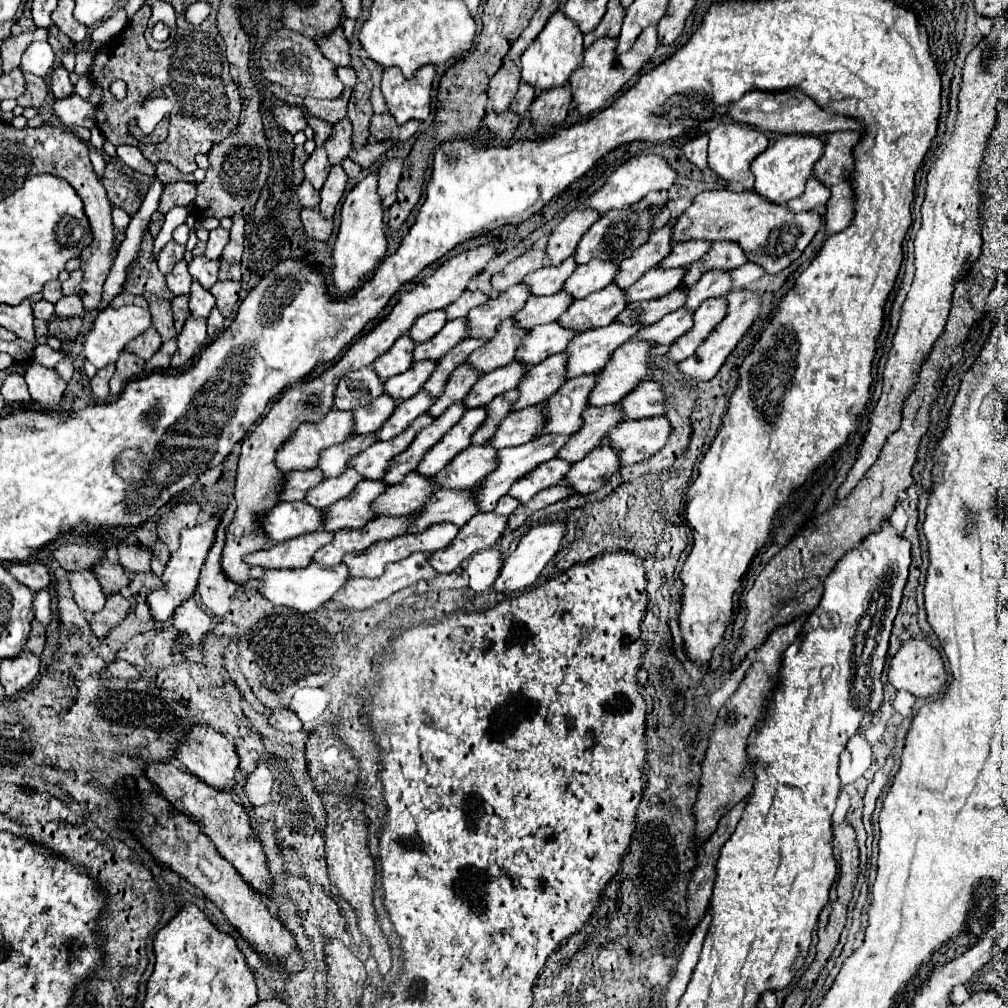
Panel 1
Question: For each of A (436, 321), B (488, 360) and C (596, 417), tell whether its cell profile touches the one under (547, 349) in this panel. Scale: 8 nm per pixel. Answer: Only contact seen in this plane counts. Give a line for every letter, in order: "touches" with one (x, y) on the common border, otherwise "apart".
A: apart
B: touches (520, 345)
C: apart

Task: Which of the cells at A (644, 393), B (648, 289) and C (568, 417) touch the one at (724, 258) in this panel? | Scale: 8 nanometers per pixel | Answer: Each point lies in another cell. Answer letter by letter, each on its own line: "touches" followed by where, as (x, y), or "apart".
A: apart
B: touches (682, 277)
C: apart

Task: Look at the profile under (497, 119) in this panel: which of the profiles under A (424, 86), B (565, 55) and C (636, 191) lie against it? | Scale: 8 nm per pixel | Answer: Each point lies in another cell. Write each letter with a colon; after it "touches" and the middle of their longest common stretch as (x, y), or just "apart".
A: apart
B: apart
C: apart

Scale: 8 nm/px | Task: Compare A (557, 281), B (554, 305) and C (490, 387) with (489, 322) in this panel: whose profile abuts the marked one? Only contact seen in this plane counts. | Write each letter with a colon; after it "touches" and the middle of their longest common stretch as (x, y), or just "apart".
A: touches (527, 287)
B: touches (522, 307)
C: apart

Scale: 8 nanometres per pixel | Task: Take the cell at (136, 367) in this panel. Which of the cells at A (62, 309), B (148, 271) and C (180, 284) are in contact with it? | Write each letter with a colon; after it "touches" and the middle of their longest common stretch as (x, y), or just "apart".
A: apart
B: apart
C: apart

